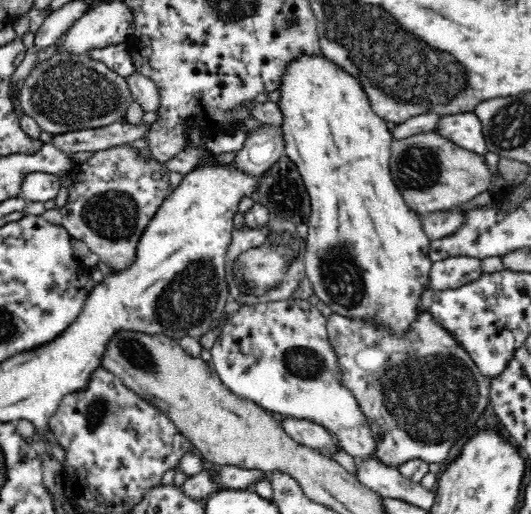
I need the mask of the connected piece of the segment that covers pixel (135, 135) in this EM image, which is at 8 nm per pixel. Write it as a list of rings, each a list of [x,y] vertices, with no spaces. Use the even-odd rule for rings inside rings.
[[[120,120],[96,129],[81,129],[53,135],[51,144],[69,154],[78,151],[98,152],[142,139],[149,125],[136,125]]]

